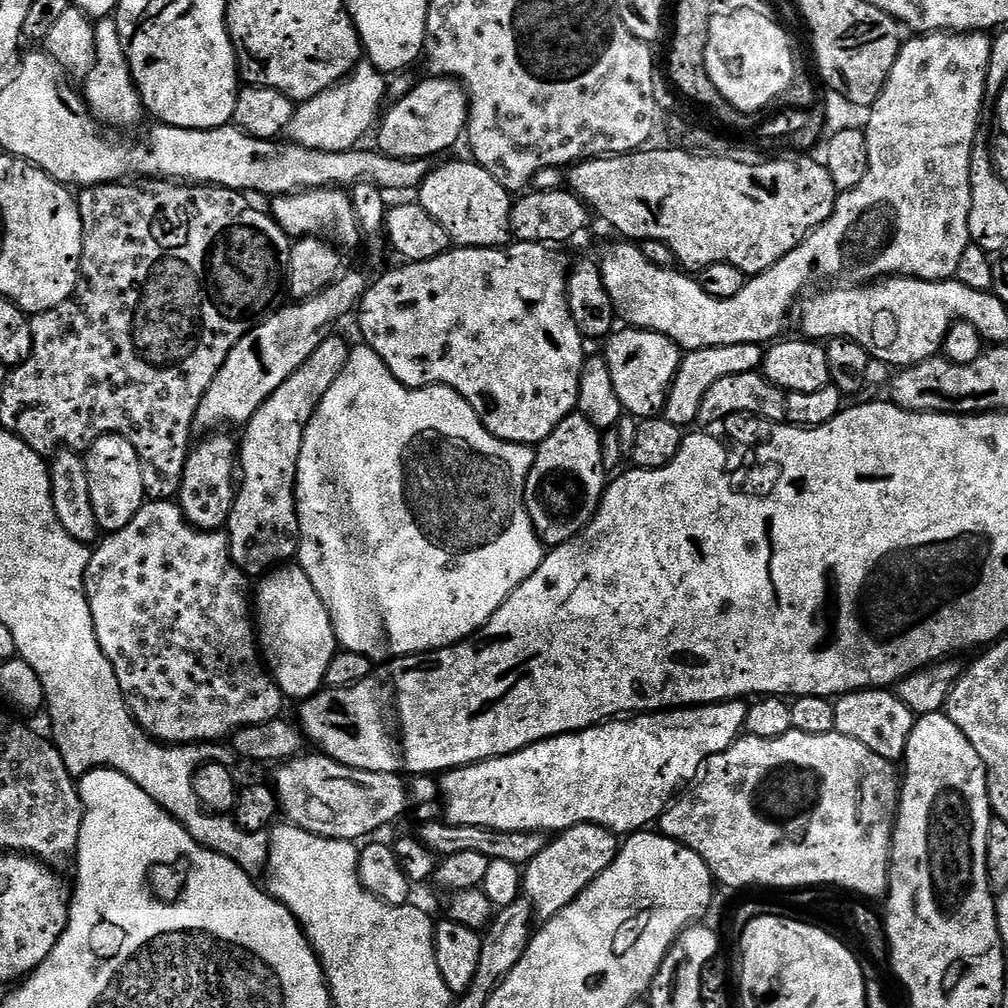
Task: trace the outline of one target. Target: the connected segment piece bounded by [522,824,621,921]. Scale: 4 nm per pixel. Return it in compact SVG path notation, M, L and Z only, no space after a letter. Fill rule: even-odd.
M579 824L549 839L542 854L538 854L538 858L534 858L522 868L522 892L532 904L533 913L541 921L557 916L565 906L578 898L578 894L582 894L582 890L586 890L586 886L590 886L590 882L594 882L594 878L598 878L598 874L602 874L602 870L610 866L610 862L614 862L614 858L620 853L620 846L621 841L617 833L611 832L600 824Z

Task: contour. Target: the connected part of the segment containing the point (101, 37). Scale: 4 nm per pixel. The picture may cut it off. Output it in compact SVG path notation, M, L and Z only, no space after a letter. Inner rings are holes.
M105 18L95 21L96 57L94 70L90 70L87 80L82 84L82 95L88 105L88 111L101 125L117 124L120 128L128 128L140 120L142 105L140 91L132 81L132 71L122 46L122 38L118 34L115 19Z

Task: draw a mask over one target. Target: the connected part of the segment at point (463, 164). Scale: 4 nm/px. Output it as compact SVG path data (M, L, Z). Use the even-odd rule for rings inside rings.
M471 159L452 160L449 164L444 164L441 168L433 167L429 171L427 178L421 182L418 189L418 202L450 234L453 245L461 248L503 248L513 239L511 214L513 197L490 174L481 164L473 162Z

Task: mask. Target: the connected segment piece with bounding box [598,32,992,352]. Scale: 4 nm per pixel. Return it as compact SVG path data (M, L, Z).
M933 32L931 34L916 34L911 38L913 40L905 39L901 43L900 53L894 62L894 70L890 70L890 78L884 84L883 92L870 106L869 112L872 113L868 116L868 124L866 123L864 134L870 154L870 166L866 170L866 178L862 178L862 182L858 182L858 186L853 192L841 192L837 195L834 210L830 214L830 218L826 218L826 222L822 222L822 226L815 228L797 248L790 250L790 254L786 254L786 258L782 258L777 264L770 266L770 270L759 272L757 276L745 279L742 290L738 290L738 294L734 294L734 298L710 298L710 294L706 294L706 290L702 290L699 279L692 277L691 280L688 277L691 275L685 274L683 271L671 272L668 268L659 268L658 265L651 264L648 261L647 254L640 249L643 247L637 246L635 243L612 244L601 256L598 256L598 263L602 278L606 282L606 290L610 290L610 302L614 302L617 317L625 325L633 328L648 328L651 332L662 334L673 340L681 350L688 352L713 348L714 346L738 346L739 344L764 346L785 335L784 327L788 324L788 315L791 312L793 315L798 301L805 295L804 287L807 286L812 272L816 272L816 276L820 280L832 280L828 282L839 282L844 286L863 286L881 278L893 276L914 276L918 280L953 279L958 270L958 262L970 242L970 226L968 225L970 222L970 194L972 193L970 162L972 161L972 145L977 139L976 127L980 124L980 111L983 110L984 104L986 105L984 91L986 90L986 74L990 66L992 41L983 32L961 32L959 34Z

